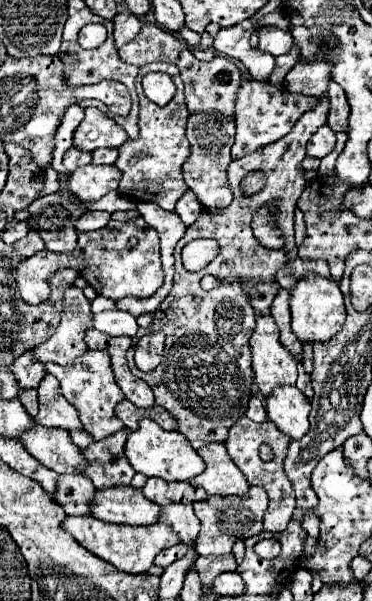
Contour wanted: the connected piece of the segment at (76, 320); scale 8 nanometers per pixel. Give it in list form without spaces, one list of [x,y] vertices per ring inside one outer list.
[[[70,286],[64,292],[64,308],[62,322],[50,340],[34,348],[34,356],[40,362],[54,362],[60,366],[74,364],[88,346],[84,342],[84,334],[88,328],[94,328],[94,314],[90,310],[90,302],[82,294],[80,288]]]

